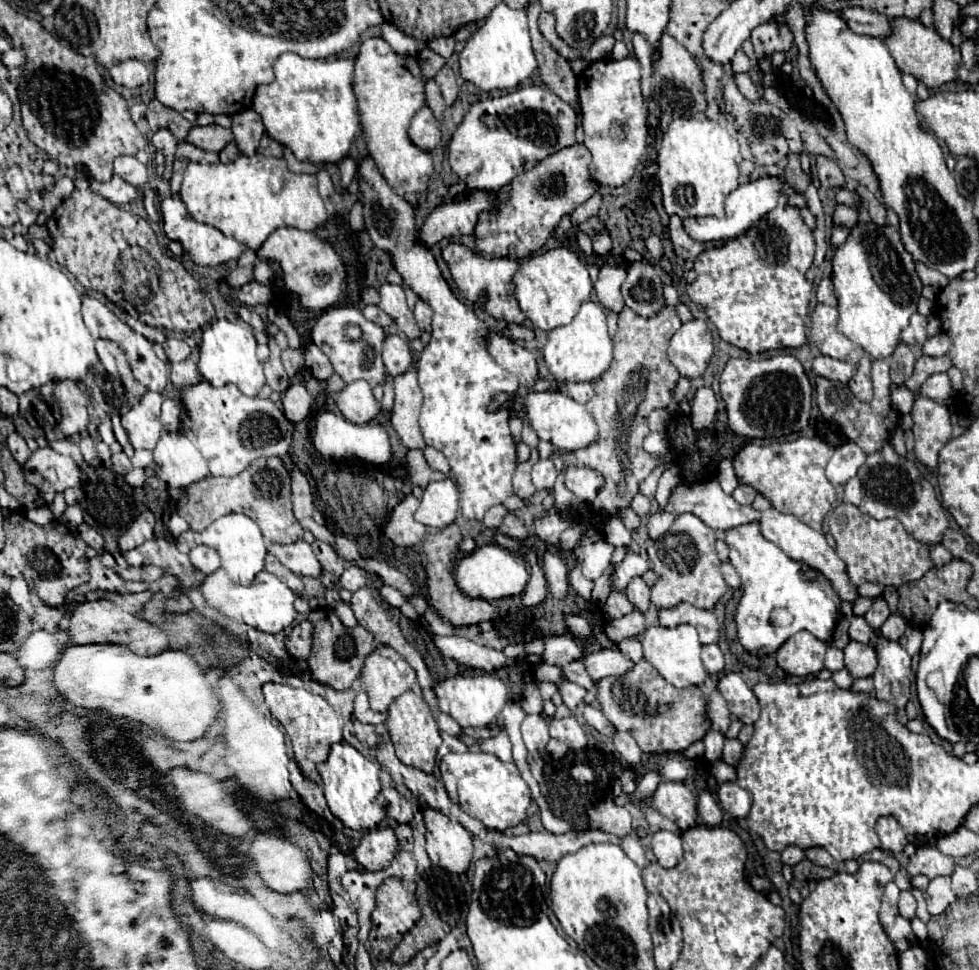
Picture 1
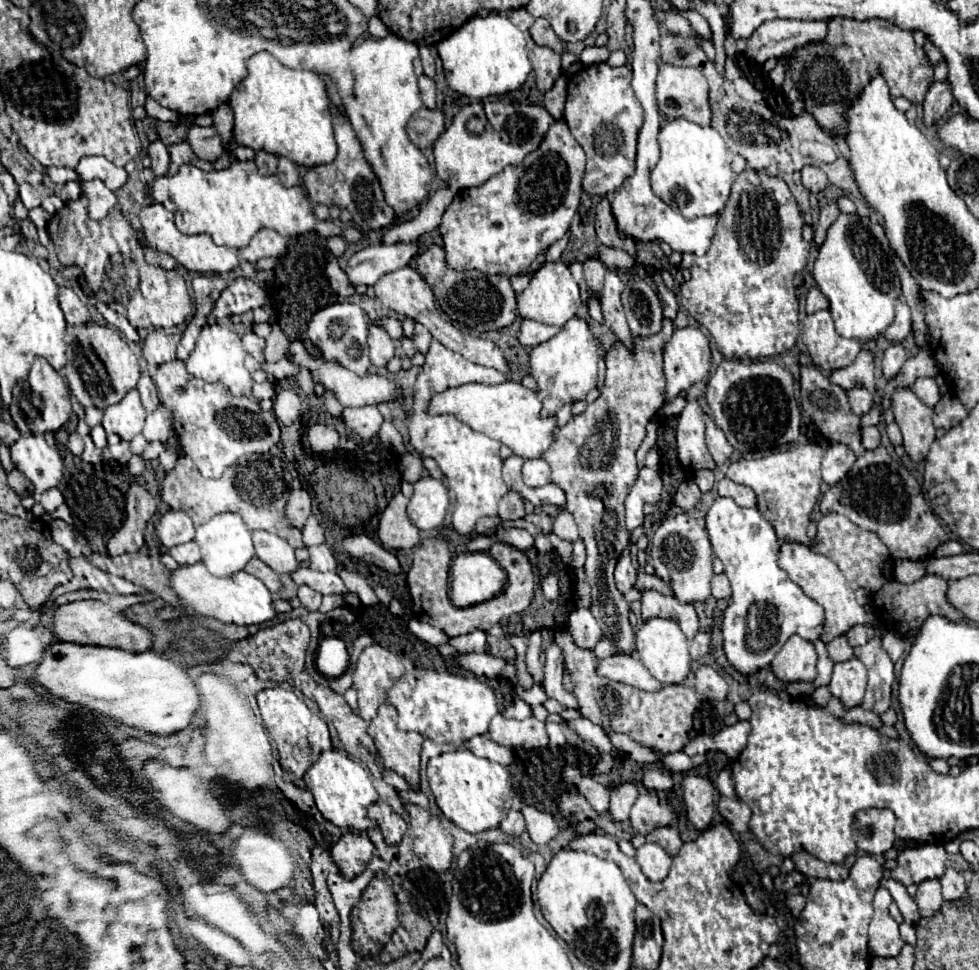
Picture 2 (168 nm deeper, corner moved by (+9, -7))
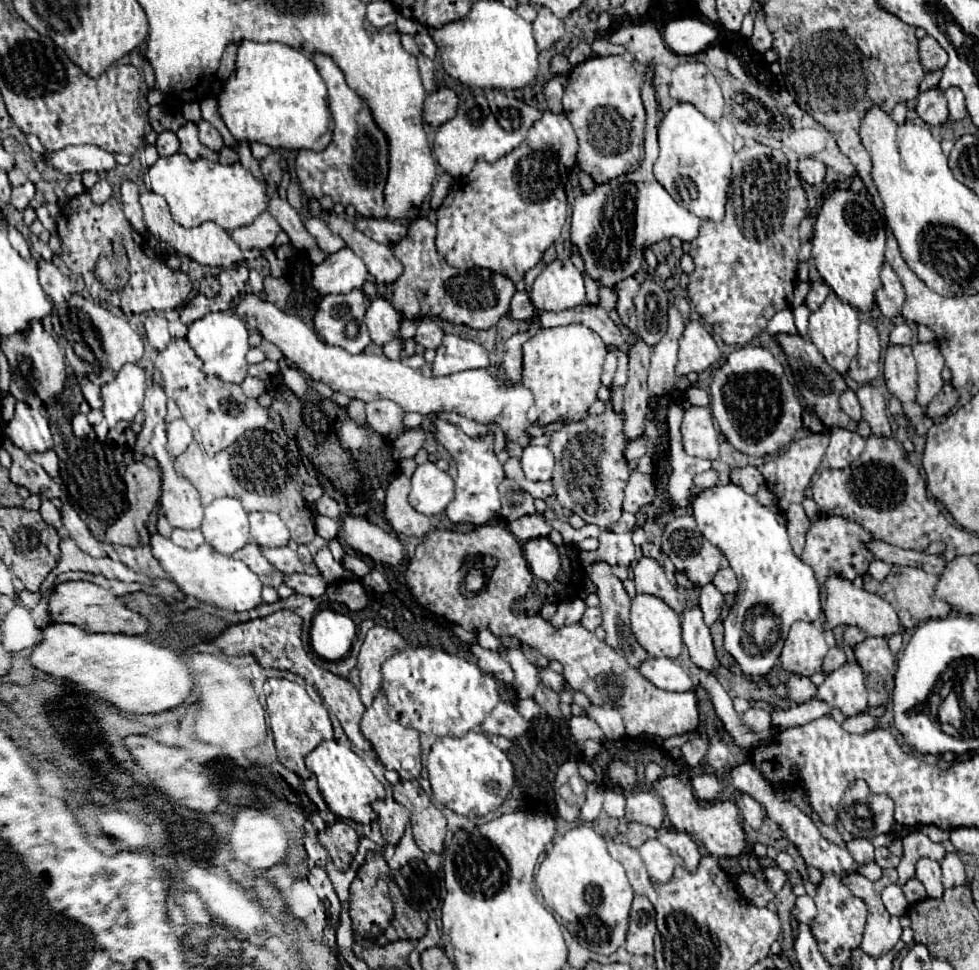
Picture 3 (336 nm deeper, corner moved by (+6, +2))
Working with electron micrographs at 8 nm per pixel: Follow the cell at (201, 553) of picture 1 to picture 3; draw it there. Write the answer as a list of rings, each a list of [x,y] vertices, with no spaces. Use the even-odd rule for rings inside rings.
[[[173,529],[171,541],[183,549],[195,549],[203,543],[203,533],[199,529],[195,531],[185,531],[185,529]]]

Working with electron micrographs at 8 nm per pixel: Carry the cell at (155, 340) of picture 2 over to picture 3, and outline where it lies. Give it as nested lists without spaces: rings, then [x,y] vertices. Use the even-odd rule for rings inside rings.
[[[149,315],[145,319],[145,335],[147,335],[147,343],[157,351],[163,351],[167,343],[171,343],[167,319],[163,315]]]

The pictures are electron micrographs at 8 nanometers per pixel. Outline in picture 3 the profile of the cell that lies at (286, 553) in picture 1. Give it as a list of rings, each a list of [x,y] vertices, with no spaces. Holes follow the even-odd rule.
[[[263,511],[251,513],[251,541],[261,547],[285,547],[289,543],[289,531],[279,515]]]

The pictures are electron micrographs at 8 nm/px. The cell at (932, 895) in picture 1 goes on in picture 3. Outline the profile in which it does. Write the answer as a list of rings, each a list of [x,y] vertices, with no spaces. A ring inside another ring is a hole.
[[[919,859],[917,863],[917,875],[915,875],[929,897],[941,897],[943,895],[943,883],[941,883],[941,867],[937,861],[931,859]]]

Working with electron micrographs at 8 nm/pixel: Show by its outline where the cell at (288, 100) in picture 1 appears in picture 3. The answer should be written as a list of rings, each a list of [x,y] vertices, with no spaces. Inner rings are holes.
[[[243,41],[237,67],[221,87],[215,83],[219,113],[237,141],[259,141],[273,149],[323,151],[331,143],[333,119],[327,105],[327,87],[313,59],[281,43]]]

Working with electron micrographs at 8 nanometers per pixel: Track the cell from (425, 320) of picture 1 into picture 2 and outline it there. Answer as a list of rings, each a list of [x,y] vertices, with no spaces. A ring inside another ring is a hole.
[[[416,324],[412,342],[414,342],[414,346],[416,346],[416,350],[418,350],[418,352],[426,354],[426,352],[428,352],[428,348],[430,348],[430,342],[432,342],[432,334],[428,332],[428,328],[426,328],[426,326]]]

